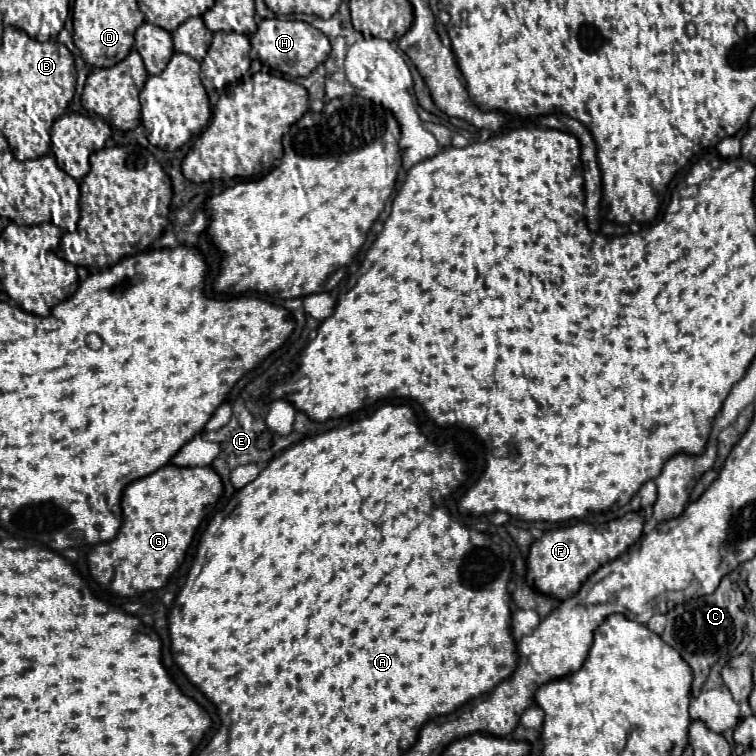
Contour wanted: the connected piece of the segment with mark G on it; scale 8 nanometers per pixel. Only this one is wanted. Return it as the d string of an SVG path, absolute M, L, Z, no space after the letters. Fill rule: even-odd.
M164 465L148 477L132 481L122 493L122 517L124 523L112 541L98 543L88 553L88 567L94 581L118 597L136 597L144 591L162 589L170 575L178 569L184 553L200 525L200 521L210 513L222 495L222 481L212 467L176 467Z

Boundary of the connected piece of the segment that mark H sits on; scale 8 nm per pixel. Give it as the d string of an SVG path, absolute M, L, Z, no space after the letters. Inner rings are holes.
M262 19L258 31L250 37L252 60L257 59L262 64L286 73L290 77L306 77L310 75L316 65L324 63L330 55L330 41L320 33L320 29L304 23L304 21L290 21L290 19Z

